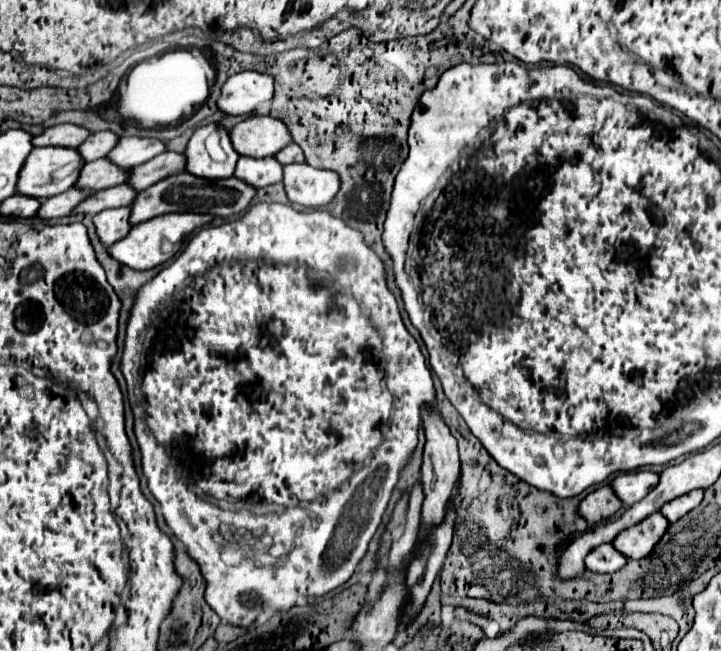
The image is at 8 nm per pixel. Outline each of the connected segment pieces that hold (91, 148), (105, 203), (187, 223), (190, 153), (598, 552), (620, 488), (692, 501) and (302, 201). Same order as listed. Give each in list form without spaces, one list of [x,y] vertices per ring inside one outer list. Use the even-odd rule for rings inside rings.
[[[99,131],[99,133],[91,133],[85,143],[79,145],[79,151],[83,151],[83,159],[85,161],[95,161],[101,157],[107,157],[107,153],[111,151],[111,147],[115,147],[119,141],[119,135],[113,131]]]
[[[123,183],[123,185],[111,187],[111,189],[103,189],[103,191],[93,193],[73,213],[91,213],[91,215],[95,215],[103,209],[131,205],[135,201],[135,197],[137,197],[137,191],[129,183]]]
[[[167,213],[167,215],[159,215],[153,217],[145,223],[139,223],[135,227],[131,227],[129,235],[119,239],[117,243],[109,245],[107,251],[113,259],[117,259],[119,263],[131,267],[131,269],[153,269],[165,261],[169,261],[183,245],[183,241],[199,227],[205,227],[211,223],[211,215],[203,215],[203,213]]]
[[[209,123],[209,125],[199,127],[193,133],[193,137],[191,137],[191,141],[189,141],[187,149],[185,149],[185,155],[187,155],[187,171],[191,171],[193,175],[199,175],[199,177],[205,177],[205,179],[225,179],[225,177],[231,177],[235,173],[235,165],[237,165],[239,153],[231,145],[229,131],[225,127],[221,127],[221,131],[223,131],[221,133],[221,145],[223,145],[223,149],[227,151],[229,157],[227,157],[225,163],[215,163],[209,157],[207,149],[205,149],[205,139],[213,131],[213,127],[221,127],[221,125]]]
[[[605,543],[605,545],[595,547],[587,555],[585,565],[589,571],[595,571],[595,573],[615,573],[621,567],[625,567],[627,561],[629,559],[623,553],[619,553],[611,543]]]
[[[633,471],[633,473],[623,473],[613,479],[611,487],[623,501],[623,505],[633,505],[641,501],[647,493],[655,489],[655,483],[659,483],[659,473],[653,471]]]
[[[699,489],[699,491],[691,491],[691,493],[687,493],[687,495],[681,495],[679,499],[673,499],[671,503],[667,503],[667,507],[663,507],[663,515],[671,521],[671,523],[675,523],[677,519],[681,519],[685,513],[689,513],[691,509],[695,509],[699,503],[701,503],[701,499],[703,499],[703,489]]]
[[[293,163],[283,169],[283,185],[289,201],[305,207],[325,207],[339,191],[339,175],[331,169],[315,169],[307,163]]]

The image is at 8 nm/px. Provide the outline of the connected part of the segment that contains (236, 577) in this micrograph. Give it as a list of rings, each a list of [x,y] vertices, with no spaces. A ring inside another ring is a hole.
[[[257,203],[243,217],[239,217],[239,219],[235,219],[231,223],[201,229],[189,241],[187,249],[169,267],[165,267],[155,279],[151,279],[149,283],[145,283],[139,289],[135,305],[131,309],[131,319],[129,319],[129,325],[127,325],[121,371],[123,371],[125,379],[127,379],[129,401],[133,403],[135,435],[137,435],[137,441],[139,441],[139,447],[141,447],[143,473],[147,478],[148,488],[157,497],[157,501],[161,503],[163,517],[165,517],[167,525],[171,527],[171,531],[187,545],[189,555],[199,563],[199,567],[203,571],[203,577],[207,579],[205,601],[209,603],[209,607],[215,609],[215,613],[221,617],[223,623],[229,623],[229,625],[235,625],[235,627],[249,627],[261,615],[261,611],[263,611],[263,607],[267,603],[275,611],[289,611],[295,605],[297,597],[307,593],[307,589],[309,589],[309,585],[313,581],[321,579],[321,595],[323,595],[325,593],[323,589],[335,589],[335,587],[343,585],[353,575],[357,563],[361,561],[361,557],[365,555],[365,551],[369,547],[369,541],[371,541],[373,533],[375,533],[375,529],[381,523],[383,511],[385,511],[385,507],[389,503],[389,497],[391,497],[391,491],[393,491],[393,487],[397,483],[399,471],[407,463],[411,451],[417,445],[417,429],[421,427],[421,411],[419,411],[419,407],[423,403],[429,403],[429,405],[435,403],[435,389],[433,389],[431,369],[429,369],[429,365],[425,365],[425,357],[423,357],[423,353],[419,349],[419,343],[415,341],[415,337],[403,325],[397,301],[395,301],[395,297],[389,291],[387,281],[385,281],[383,263],[365,245],[363,235],[359,235],[359,231],[347,227],[347,223],[343,223],[343,219],[333,217],[327,211],[301,213],[301,211],[295,211],[291,205],[281,205],[281,203]],[[293,261],[301,261],[301,263],[307,263],[313,269],[321,269],[321,271],[331,273],[335,277],[335,281],[337,281],[335,287],[323,287],[321,283],[313,281],[311,279],[313,273],[307,267],[299,267],[299,263],[293,263]],[[339,285],[345,287],[347,291],[351,291],[351,295],[349,295],[349,299],[353,297],[351,303],[359,301],[359,303],[355,303],[355,307],[349,307],[349,311],[347,311],[347,307],[341,309],[341,299],[337,299],[337,297],[347,295],[347,291],[339,291]],[[143,329],[147,329],[147,331],[141,337],[139,351],[143,351],[143,353],[147,351],[147,359],[145,359],[145,371],[143,371],[141,383],[139,383],[139,391],[141,391],[141,399],[139,399],[137,393],[135,393],[137,375],[139,375],[135,371],[135,357],[137,357],[139,335],[141,335]],[[375,331],[381,333],[383,341],[379,339],[379,335],[375,335]],[[387,335],[391,335],[393,341],[389,341]],[[383,371],[385,371],[385,377],[393,377],[393,395],[391,395],[391,391],[387,391],[389,387],[383,387]],[[187,437],[189,437],[187,443],[191,443],[191,449],[195,449],[199,455],[203,455],[205,461],[207,461],[207,469],[205,469],[203,477],[197,483],[205,493],[211,493],[215,499],[227,499],[231,503],[237,503],[237,501],[253,501],[253,503],[267,501],[267,503],[277,503],[277,505],[285,507],[281,513],[269,513],[267,515],[267,523],[263,525],[263,535],[271,535],[273,541],[267,543],[269,547],[259,543],[259,539],[253,539],[253,529],[249,531],[245,521],[243,521],[243,525],[241,525],[241,521],[239,521],[239,525],[235,525],[235,515],[237,513],[225,511],[225,509],[217,507],[215,503],[211,503],[207,499],[201,499],[197,493],[189,491],[187,483],[183,483],[180,478],[173,482],[173,477],[177,473],[173,473],[169,469],[171,461],[169,461],[169,453],[165,449],[165,443],[175,441],[175,445],[179,445],[179,441],[183,441]],[[369,453],[373,453],[373,459],[371,459],[369,465],[363,465],[363,461],[365,461],[365,457],[369,457]]]

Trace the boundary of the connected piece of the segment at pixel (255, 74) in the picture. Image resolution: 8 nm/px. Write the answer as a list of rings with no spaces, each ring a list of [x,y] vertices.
[[[241,71],[223,85],[223,95],[217,105],[229,115],[247,115],[253,113],[261,103],[271,101],[273,93],[273,75],[259,71]]]

